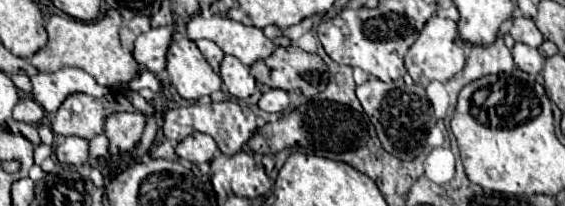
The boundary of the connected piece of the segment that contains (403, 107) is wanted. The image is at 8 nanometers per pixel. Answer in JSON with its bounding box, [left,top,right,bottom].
[357,77,435,161]

